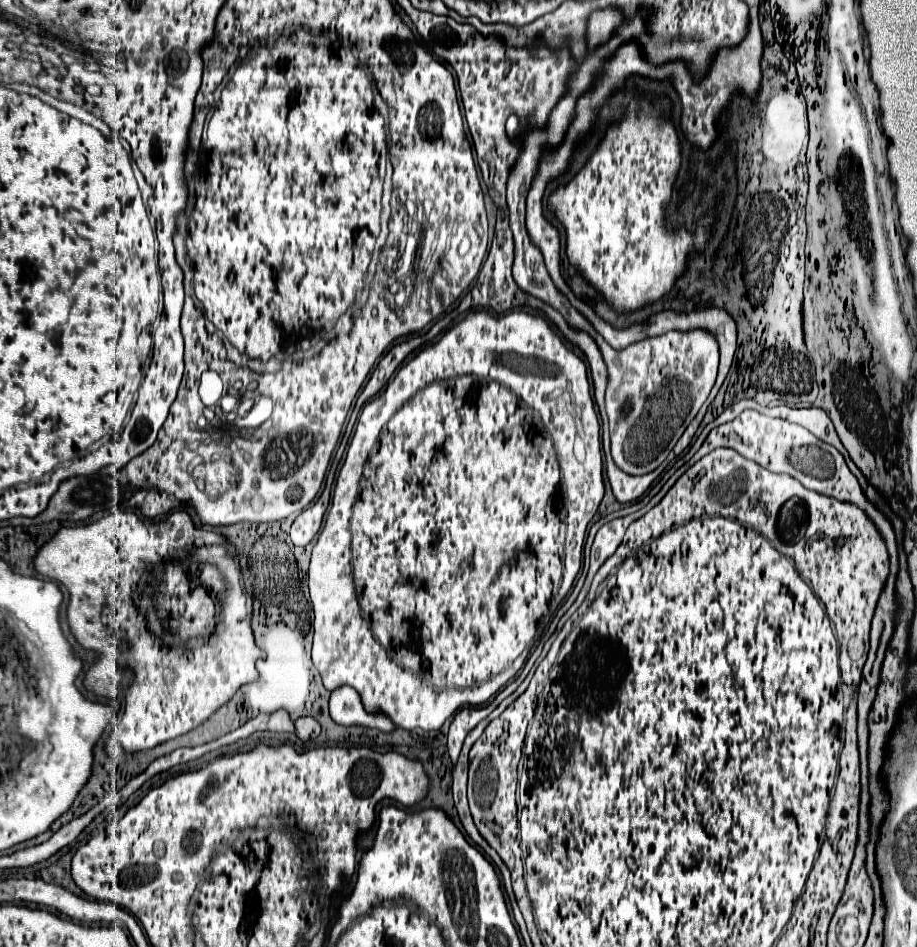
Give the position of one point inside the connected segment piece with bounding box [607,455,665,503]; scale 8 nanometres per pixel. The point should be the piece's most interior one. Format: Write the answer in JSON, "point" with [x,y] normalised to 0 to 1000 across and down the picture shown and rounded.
{"point":[683,515]}

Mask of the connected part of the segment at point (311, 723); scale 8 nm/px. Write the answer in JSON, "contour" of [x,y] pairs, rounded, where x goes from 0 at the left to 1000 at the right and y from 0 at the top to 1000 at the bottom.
{"contour":[[[328,757],[322,761],[322,772],[328,782],[337,782],[350,774],[350,766],[339,757]]]}

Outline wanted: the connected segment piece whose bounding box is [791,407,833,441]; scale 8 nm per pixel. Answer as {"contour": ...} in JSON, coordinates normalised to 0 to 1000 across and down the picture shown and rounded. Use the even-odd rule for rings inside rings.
{"contour":[[[882,430],[882,432],[863,432],[863,440],[867,442],[867,447],[876,449],[878,453],[882,453],[889,461],[902,466],[902,455],[906,453],[906,442],[902,440],[902,436],[897,432],[891,430]]]}

